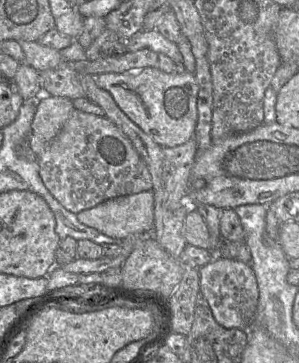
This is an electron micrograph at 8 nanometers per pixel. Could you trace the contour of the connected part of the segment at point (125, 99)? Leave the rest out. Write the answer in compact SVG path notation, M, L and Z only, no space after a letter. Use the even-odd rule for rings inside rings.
M155 68L103 73L95 76L96 84L111 94L118 107L148 136L163 148L180 146L195 135L198 120L198 84L193 73L165 73Z

